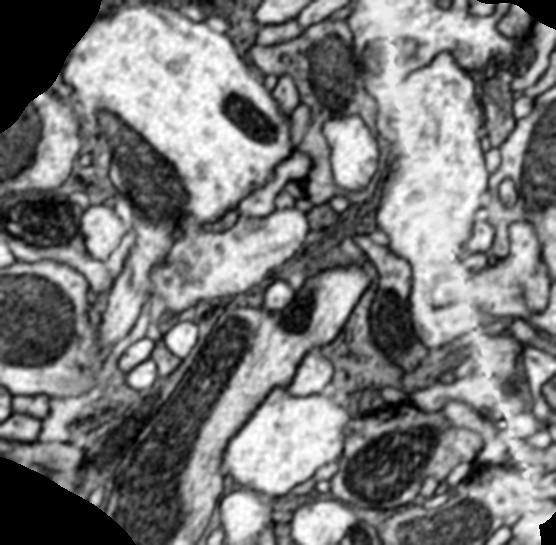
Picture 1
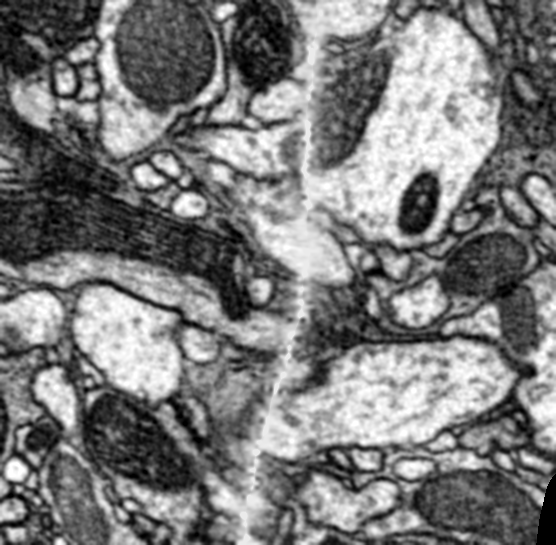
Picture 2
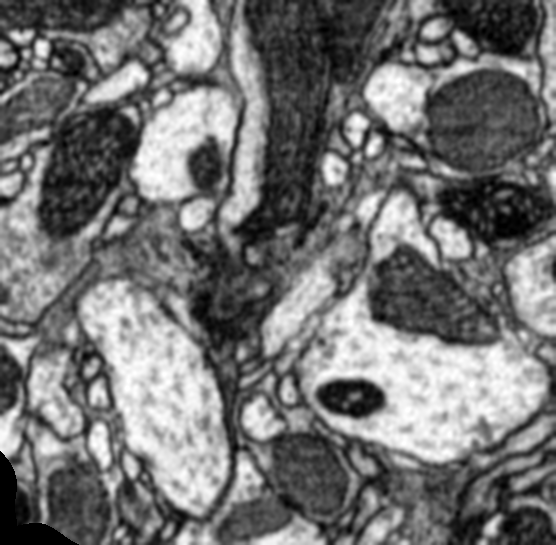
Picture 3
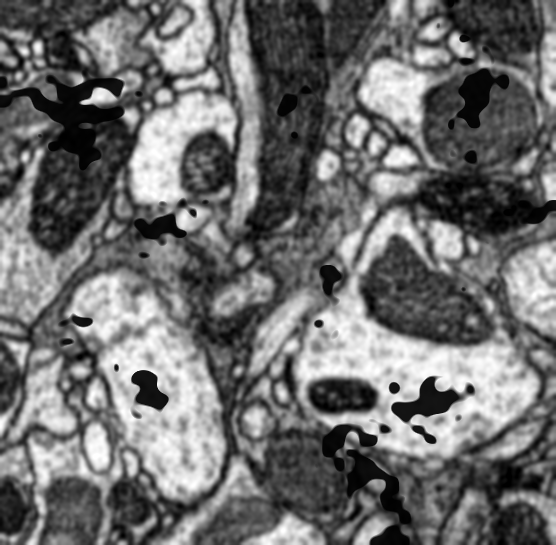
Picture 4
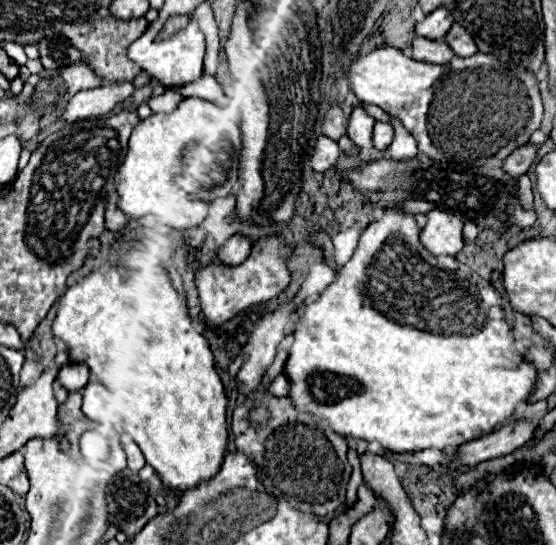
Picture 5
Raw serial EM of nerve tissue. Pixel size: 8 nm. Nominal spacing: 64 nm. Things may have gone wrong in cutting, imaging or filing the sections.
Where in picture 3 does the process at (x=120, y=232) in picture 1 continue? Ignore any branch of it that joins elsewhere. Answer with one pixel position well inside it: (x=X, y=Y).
(x=454, y=241)

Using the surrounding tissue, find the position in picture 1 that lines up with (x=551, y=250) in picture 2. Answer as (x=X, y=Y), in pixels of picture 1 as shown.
(x=342, y=12)

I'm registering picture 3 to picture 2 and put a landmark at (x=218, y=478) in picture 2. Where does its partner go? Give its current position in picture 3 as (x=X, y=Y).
(x=73, y=249)

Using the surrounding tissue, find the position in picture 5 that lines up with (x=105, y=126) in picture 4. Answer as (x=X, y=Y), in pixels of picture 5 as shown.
(x=102, y=133)

